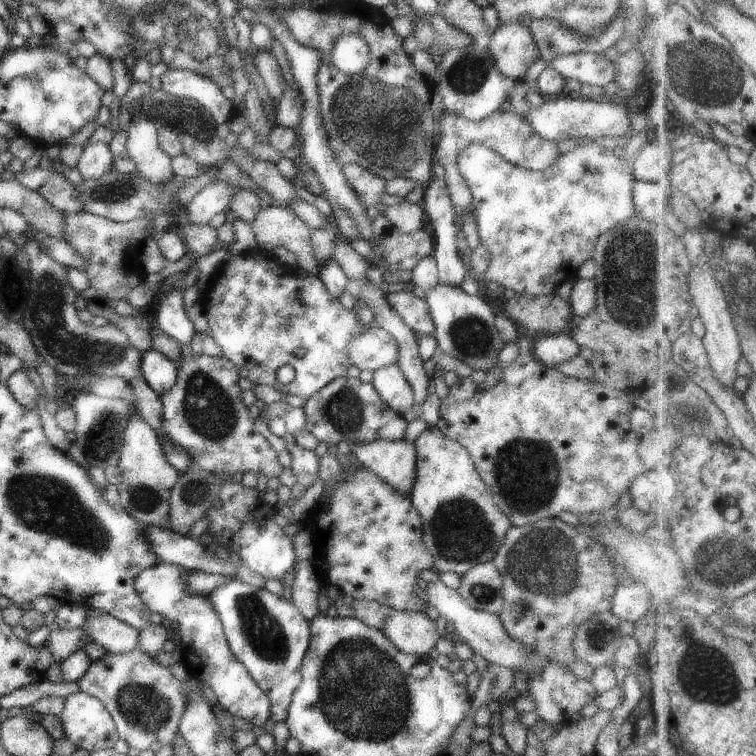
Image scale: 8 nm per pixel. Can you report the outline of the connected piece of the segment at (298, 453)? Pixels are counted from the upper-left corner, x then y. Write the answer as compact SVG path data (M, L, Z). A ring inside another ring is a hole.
M287 431L282 437L285 440L285 450L291 454L290 468L296 475L297 482L309 487L317 478L319 456L314 451L302 448L296 441L294 433Z

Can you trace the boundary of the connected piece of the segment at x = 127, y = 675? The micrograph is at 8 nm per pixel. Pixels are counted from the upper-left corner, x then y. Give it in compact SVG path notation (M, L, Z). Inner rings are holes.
M140 648L127 653L107 653L101 659L91 661L78 682L80 690L102 702L112 715L120 738L138 752L152 750L155 753L172 744L178 736L187 696L192 691L203 696L200 683L194 679L176 679L170 667L161 666Z

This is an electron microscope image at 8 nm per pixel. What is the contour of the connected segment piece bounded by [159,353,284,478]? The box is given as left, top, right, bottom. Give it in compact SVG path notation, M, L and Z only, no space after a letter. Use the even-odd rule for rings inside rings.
M205 353L184 359L178 365L176 384L159 397L162 403L162 426L165 438L174 445L183 448L192 458L196 468L207 470L212 474L225 472L231 477L236 472L262 472L268 478L278 477L283 466L278 462L278 453L272 445L255 429L255 419L248 412L242 399L243 391L238 386L241 378L238 369L224 357L211 357Z

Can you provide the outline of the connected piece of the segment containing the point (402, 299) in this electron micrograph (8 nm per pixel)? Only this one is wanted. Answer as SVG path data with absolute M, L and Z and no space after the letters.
M398 291L386 294L388 304L400 315L406 326L421 335L432 336L436 330L427 302L413 293Z

